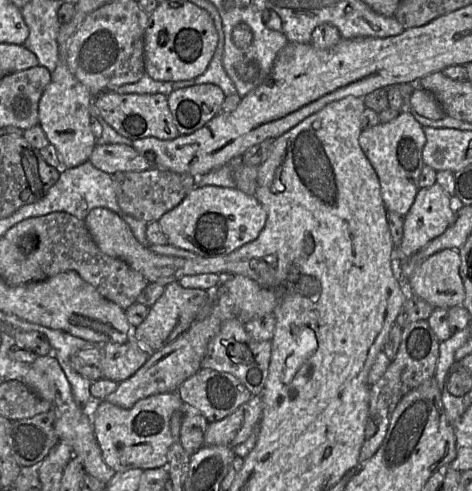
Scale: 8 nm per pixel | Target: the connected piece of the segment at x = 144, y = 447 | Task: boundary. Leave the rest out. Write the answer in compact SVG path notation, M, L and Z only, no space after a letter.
M177 392L148 396L124 409L108 401L93 405L93 429L104 462L115 472L130 469L167 467L168 451L173 442L170 419L175 411L185 407Z

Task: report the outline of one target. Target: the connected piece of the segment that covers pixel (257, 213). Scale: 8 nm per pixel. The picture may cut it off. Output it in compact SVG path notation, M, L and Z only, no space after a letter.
M192 187L185 198L158 221L168 243L203 257L229 254L257 239L267 220L267 212L253 195L238 188Z

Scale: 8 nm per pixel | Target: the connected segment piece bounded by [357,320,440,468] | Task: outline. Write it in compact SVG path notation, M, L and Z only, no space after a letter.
M418 320L402 328L402 338L394 359L385 373L370 386L369 417L377 425L376 433L364 441L357 467L361 468L381 446L389 426L390 418L402 398L434 376L439 359L440 341L427 320Z

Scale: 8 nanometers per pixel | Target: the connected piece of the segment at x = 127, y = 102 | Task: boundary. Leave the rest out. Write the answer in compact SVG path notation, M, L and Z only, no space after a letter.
M104 91L94 98L94 105L104 119L117 133L130 140L155 137L161 140L172 140L178 137L167 96L163 94L119 94Z

